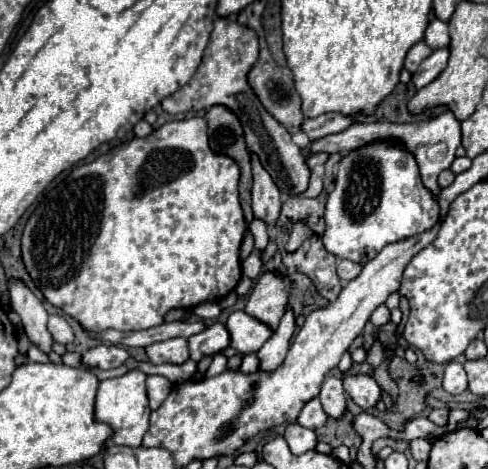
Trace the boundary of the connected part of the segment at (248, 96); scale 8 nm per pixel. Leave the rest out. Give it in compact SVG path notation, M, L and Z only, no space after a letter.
M219 18L215 20L209 44L203 52L203 60L189 80L187 86L179 88L175 94L163 98L161 106L169 114L179 114L179 112L191 112L191 110L209 110L215 104L227 106L241 122L243 132L245 132L245 142L247 150L257 154L263 168L269 172L281 194L297 196L303 194L309 186L309 176L311 170L305 162L305 154L301 152L299 146L293 144L291 134L267 112L263 110L259 98L247 84L247 74L251 66L255 64L259 56L259 42L257 34L251 28L239 26L235 20L229 18Z

